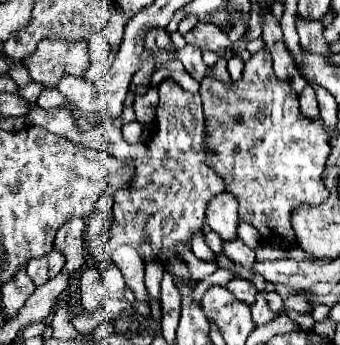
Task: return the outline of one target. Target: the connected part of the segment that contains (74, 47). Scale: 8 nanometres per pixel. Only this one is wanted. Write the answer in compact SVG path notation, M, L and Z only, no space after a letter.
M40 41L36 51L26 57L24 65L30 71L32 81L44 83L46 87L56 87L64 75L82 77L88 69L86 41Z

